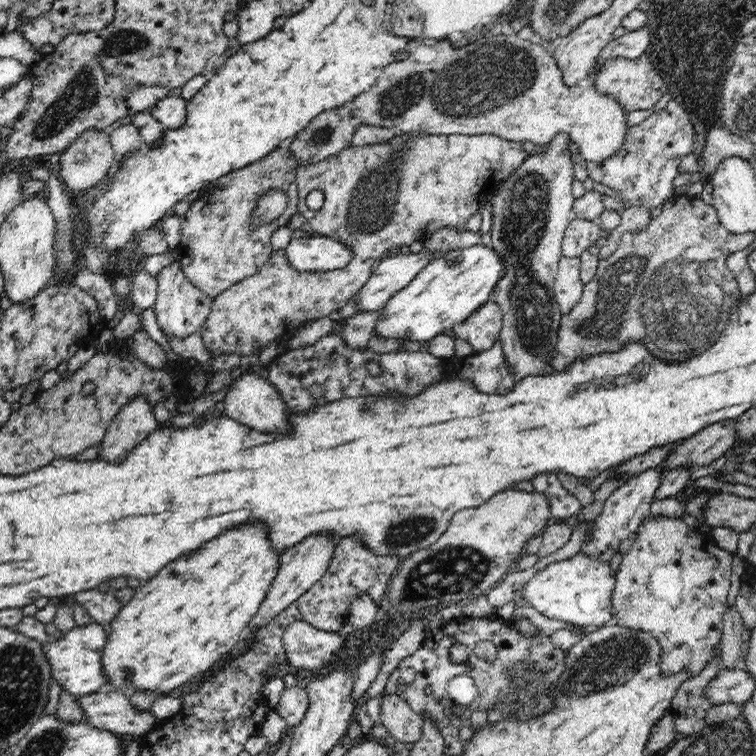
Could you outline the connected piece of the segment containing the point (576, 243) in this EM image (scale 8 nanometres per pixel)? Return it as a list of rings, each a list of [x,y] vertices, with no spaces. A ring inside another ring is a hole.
[[[572,218],[564,233],[561,253],[568,258],[579,257],[590,245],[595,245],[602,239],[605,242],[610,233],[610,230],[601,232],[597,221]]]

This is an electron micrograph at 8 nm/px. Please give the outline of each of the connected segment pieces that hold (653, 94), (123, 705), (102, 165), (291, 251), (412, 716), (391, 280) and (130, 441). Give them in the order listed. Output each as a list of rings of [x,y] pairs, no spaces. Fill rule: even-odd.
[[[647,53],[635,60],[616,58],[606,60],[602,68],[592,72],[593,88],[600,94],[607,94],[614,100],[619,101],[624,112],[634,112],[634,110],[646,110],[652,108],[664,93],[667,93],[667,85],[649,62]]]
[[[106,689],[76,699],[85,720],[94,728],[116,732],[127,739],[150,732],[157,720],[149,712],[136,711],[122,691]]]
[[[88,129],[63,150],[58,178],[70,193],[83,191],[108,176],[114,159],[109,130]]]
[[[327,236],[293,238],[286,248],[289,266],[298,271],[326,272],[344,268],[353,252],[341,242]]]
[[[386,693],[381,698],[379,717],[389,734],[407,746],[420,738],[423,725],[421,715],[414,712],[399,694]]]
[[[423,248],[417,254],[409,252],[384,257],[380,264],[371,270],[364,286],[355,292],[359,312],[381,309],[386,301],[404,288],[430,260],[443,254],[432,254]]]
[[[138,395],[132,402],[122,405],[120,412],[114,416],[101,442],[98,456],[116,464],[116,460],[124,460],[128,450],[134,450],[136,444],[148,438],[159,426],[153,414],[153,406],[146,397]]]

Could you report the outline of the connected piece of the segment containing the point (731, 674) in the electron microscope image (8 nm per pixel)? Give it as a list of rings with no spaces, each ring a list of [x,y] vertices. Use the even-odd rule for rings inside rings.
[[[722,666],[721,669],[718,676],[707,684],[705,697],[714,705],[730,702],[743,705],[753,695],[754,679],[743,667],[728,670]]]

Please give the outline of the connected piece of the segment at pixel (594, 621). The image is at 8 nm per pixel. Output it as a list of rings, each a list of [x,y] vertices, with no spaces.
[[[576,554],[572,558],[545,566],[518,588],[523,602],[546,618],[595,629],[613,618],[611,596],[615,578],[616,572],[611,573],[609,562],[592,558],[589,554]]]

